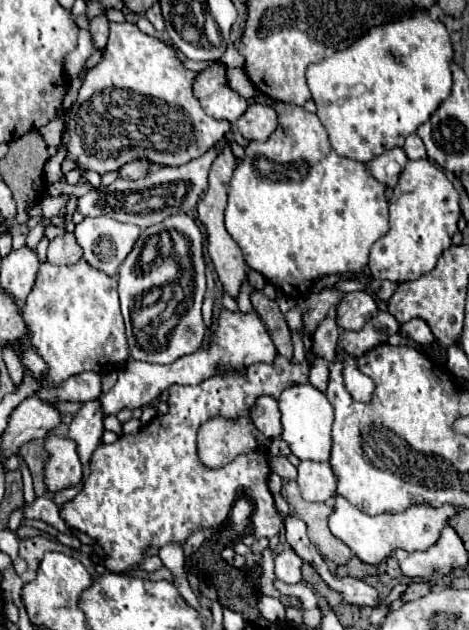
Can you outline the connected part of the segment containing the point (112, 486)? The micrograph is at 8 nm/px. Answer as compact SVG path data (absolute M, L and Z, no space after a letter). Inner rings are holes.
M277 355L275 363L273 363L271 367L265 367L263 363L261 363L261 365L251 365L251 367L245 371L245 375L243 375L243 373L241 373L241 375L231 375L231 373L229 373L229 375L213 375L213 377L201 381L199 385L171 385L171 387L169 387L169 413L167 413L167 415L155 417L149 425L143 427L143 431L139 431L139 433L135 433L135 435L121 435L115 443L111 443L111 445L103 443L103 445L99 445L99 447L95 449L93 459L91 459L91 475L85 479L83 489L81 489L71 501L67 501L65 505L59 507L61 519L63 519L69 527L79 529L79 531L87 533L89 537L93 537L93 539L103 547L103 551L105 551L105 561L103 561L105 569L107 569L107 571L115 571L115 573L135 571L135 569L145 561L145 551L147 551L147 547L163 547L167 545L167 543L171 543L171 541L183 543L183 541L191 535L191 531L195 531L195 529L205 529L205 519L207 519L207 523L211 523L211 521L209 521L209 515L211 515L211 513L215 515L215 499L237 499L237 497L241 497L241 495L249 497L251 503L253 503L253 523L251 523L251 533L253 533L257 539L259 539L259 537L275 537L275 535L279 535L283 523L281 523L281 519L279 519L279 515L277 515L277 511L275 511L273 495L271 495L269 489L267 489L267 475L271 473L271 469L269 469L269 459L267 459L267 451L255 451L255 453L239 455L239 457L235 457L231 463L227 463L225 467L219 467L219 469L207 469L207 467L199 461L197 447L195 447L195 437L197 437L199 425L201 425L203 421L207 421L209 417L221 415L221 417L231 417L231 419L235 419L235 417L239 417L239 415L249 415L249 407L255 403L255 399L257 399L259 395L271 395L271 397L277 399L279 393L281 393L285 387L289 387L289 385L293 385L293 383L307 383L307 375L309 375L309 365L307 365L307 363L293 365L289 359ZM191 497L209 497L207 503L201 507L201 513L197 515L197 521L191 521L191 513L189 513L189 511L191 511Z

